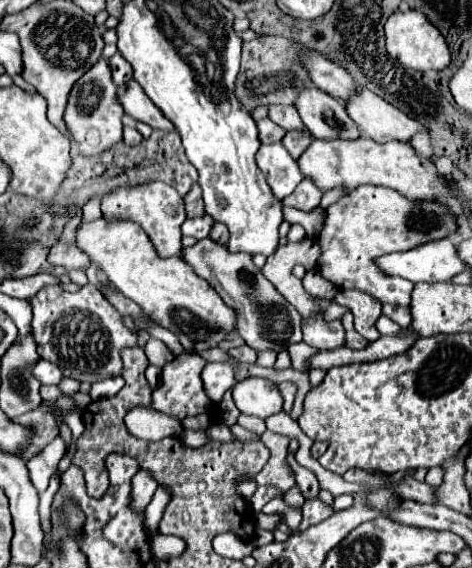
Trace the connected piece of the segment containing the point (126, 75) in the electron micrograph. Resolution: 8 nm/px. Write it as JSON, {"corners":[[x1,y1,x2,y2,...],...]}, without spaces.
{"corners":[[116,52,110,60,108,60,112,66,112,78,114,78,114,84,118,86,118,88,124,88,130,80,132,80,132,68,130,68,130,64]]}

